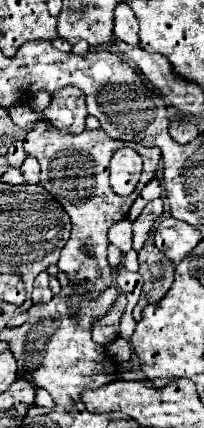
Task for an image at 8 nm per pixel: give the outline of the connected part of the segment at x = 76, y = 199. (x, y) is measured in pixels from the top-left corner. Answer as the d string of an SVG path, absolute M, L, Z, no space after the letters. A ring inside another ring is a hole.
M47 120L37 122L23 138L23 148L29 156L35 156L41 164L41 186L51 192L59 204L65 208L65 212L71 216L71 238L65 244L65 248L61 250L61 258L57 262L59 270L67 272L69 278L73 282L85 282L87 286L91 286L95 290L95 294L99 292L99 288L95 286L101 280L101 290L105 286L111 286L111 266L107 264L107 230L113 222L119 222L121 218L127 216L133 200L137 198L137 194L141 192L141 188L145 186L147 180L151 180L155 176L155 170L159 166L159 148L147 148L141 146L137 142L123 142L123 140L113 140L105 134L103 128L97 130L85 130L79 136L73 134L61 134L57 132L57 128L53 128ZM123 146L131 146L143 160L143 169L139 184L135 188L133 194L129 196L119 196L113 192L111 184L109 184L109 160L111 154L117 148Z

